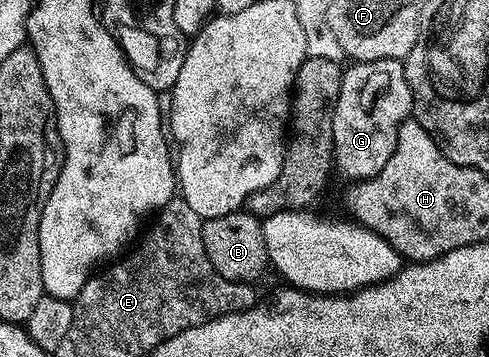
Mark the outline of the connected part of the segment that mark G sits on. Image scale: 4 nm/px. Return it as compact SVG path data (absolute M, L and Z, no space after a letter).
M361 60L348 65L343 73L341 90L333 114L333 164L341 175L348 176L351 182L358 182L377 175L381 166L389 162L393 150L397 150L397 132L412 115L415 99L403 69L403 60Z

